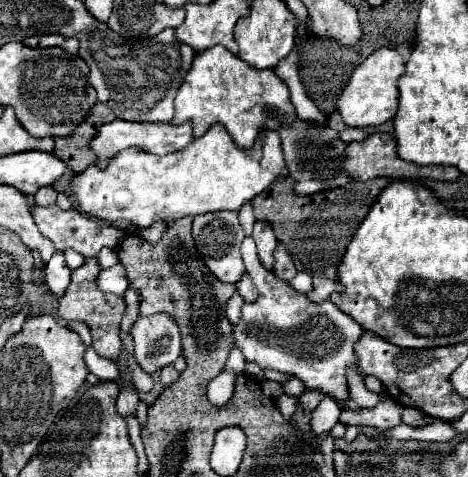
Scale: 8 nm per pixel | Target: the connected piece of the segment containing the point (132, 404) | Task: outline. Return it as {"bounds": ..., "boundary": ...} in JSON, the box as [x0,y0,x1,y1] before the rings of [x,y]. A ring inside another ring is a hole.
{"bounds":[117,384,139,418],"boundary":[[[123,384],[121,386],[121,392],[119,392],[119,398],[117,398],[117,410],[119,414],[125,418],[127,414],[135,414],[135,408],[139,404],[139,396],[135,392],[135,388],[131,384]]]}

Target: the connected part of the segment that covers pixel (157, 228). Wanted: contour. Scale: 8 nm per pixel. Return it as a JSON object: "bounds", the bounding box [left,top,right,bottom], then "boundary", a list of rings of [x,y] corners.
{"bounds":[137,222,165,244],"boundary":[[[155,222],[155,224],[147,226],[147,228],[137,228],[137,232],[151,244],[155,244],[163,236],[163,230],[165,230],[165,222]]]}

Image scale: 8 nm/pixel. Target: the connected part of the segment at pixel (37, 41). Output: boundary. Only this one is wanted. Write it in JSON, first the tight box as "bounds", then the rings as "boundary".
{"bounds":[23,34,65,48],"boundary":[[[43,34],[43,36],[31,36],[27,40],[23,40],[25,46],[31,48],[49,48],[49,46],[61,46],[65,40],[63,34]]]}

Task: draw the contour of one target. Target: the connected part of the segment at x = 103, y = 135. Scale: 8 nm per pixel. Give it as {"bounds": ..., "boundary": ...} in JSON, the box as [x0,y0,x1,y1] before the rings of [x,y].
{"bounds":[91,120,193,170],"boundary":[[[113,120],[109,124],[103,124],[97,134],[91,138],[91,150],[95,152],[97,160],[95,166],[99,166],[101,170],[125,148],[139,148],[143,152],[151,152],[157,156],[165,156],[177,150],[183,150],[189,142],[193,140],[191,136],[191,122],[185,122],[181,126],[173,126],[173,124],[139,124],[139,122],[125,122],[125,120]]]}

